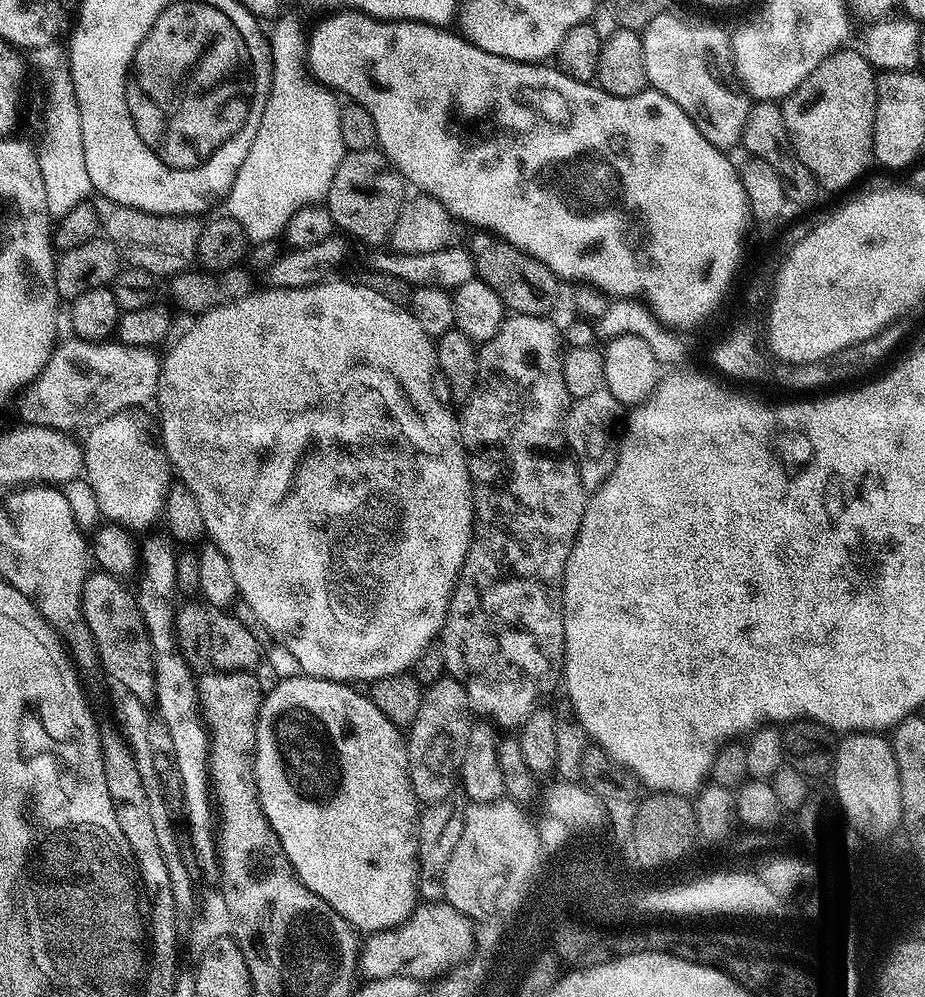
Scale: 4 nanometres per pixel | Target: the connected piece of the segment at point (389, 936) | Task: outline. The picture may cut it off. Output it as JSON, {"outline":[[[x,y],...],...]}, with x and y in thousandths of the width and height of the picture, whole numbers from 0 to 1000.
{"outline":[[[458,905],[445,912],[444,917],[428,931],[418,931],[392,940],[387,951],[387,975],[395,984],[438,979],[457,984],[461,979],[475,980],[490,969],[493,963],[503,964],[516,946],[517,939],[510,933],[506,920],[482,905]]]}

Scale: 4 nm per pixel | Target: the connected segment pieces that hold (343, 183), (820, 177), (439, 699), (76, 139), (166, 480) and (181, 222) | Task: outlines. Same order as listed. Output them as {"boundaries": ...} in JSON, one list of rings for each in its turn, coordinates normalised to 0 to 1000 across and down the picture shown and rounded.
{"boundaries":[[[[410,150],[373,151],[365,171],[361,171],[361,183],[352,198],[352,208],[359,217],[360,226],[368,229],[373,238],[382,237],[394,245],[415,247],[421,244],[426,227],[439,204],[439,182],[421,164]]],[[[909,50],[903,52],[897,58],[893,58],[880,69],[875,76],[867,81],[855,94],[849,96],[845,101],[848,109],[848,125],[852,131],[852,141],[856,143],[856,151],[861,153],[863,159],[867,162],[867,166],[871,166],[871,171],[876,171],[876,175],[880,175],[880,179],[886,184],[888,190],[892,194],[908,193],[911,189],[917,189],[938,168],[944,168],[945,157],[943,154],[943,139],[945,138],[945,118],[947,117],[947,78],[948,73],[945,71],[933,51],[917,52],[918,50]]],[[[481,676],[477,682],[457,691],[452,720],[448,720],[448,724],[439,732],[441,779],[455,807],[481,805],[488,799],[484,797],[491,792],[494,793],[511,725],[512,715],[508,700],[499,684]]],[[[45,46],[38,49],[37,56],[39,56],[39,62],[48,71],[48,76],[52,79],[52,97],[48,100],[48,137],[44,138],[43,144],[41,143],[41,155],[43,157],[43,170],[45,171],[45,183],[50,183],[50,203],[52,204],[52,216],[57,219],[64,219],[70,217],[76,211],[80,211],[85,205],[92,204],[96,200],[95,196],[101,196],[102,190],[97,183],[97,174],[93,171],[93,154],[89,150],[89,114],[84,110],[84,102],[82,101],[82,95],[80,94],[80,82],[78,81],[78,69],[76,67],[76,56],[72,51],[69,52],[65,49],[65,46]]],[[[148,408],[125,413],[97,429],[90,442],[91,477],[103,492],[103,498],[106,499],[109,519],[143,534],[160,529],[176,517],[178,497],[186,484],[186,468],[182,464],[182,457],[169,436],[165,424],[163,427],[157,413],[157,410]]],[[[129,207],[120,211],[122,213],[118,217],[111,218],[110,233],[123,243],[135,266],[158,271],[170,279],[185,279],[204,272],[213,264],[214,241],[218,239],[221,231],[221,225],[213,218],[176,217]]]]}

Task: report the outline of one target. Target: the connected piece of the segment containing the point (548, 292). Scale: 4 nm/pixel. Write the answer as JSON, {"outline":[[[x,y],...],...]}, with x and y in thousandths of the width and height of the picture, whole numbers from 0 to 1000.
{"outline":[[[515,231],[509,235],[508,252],[514,263],[514,276],[523,281],[525,287],[538,295],[538,299],[543,299],[546,310],[560,317],[592,317],[596,309],[605,301],[608,288],[605,278],[598,275],[595,267],[531,233]]]}

